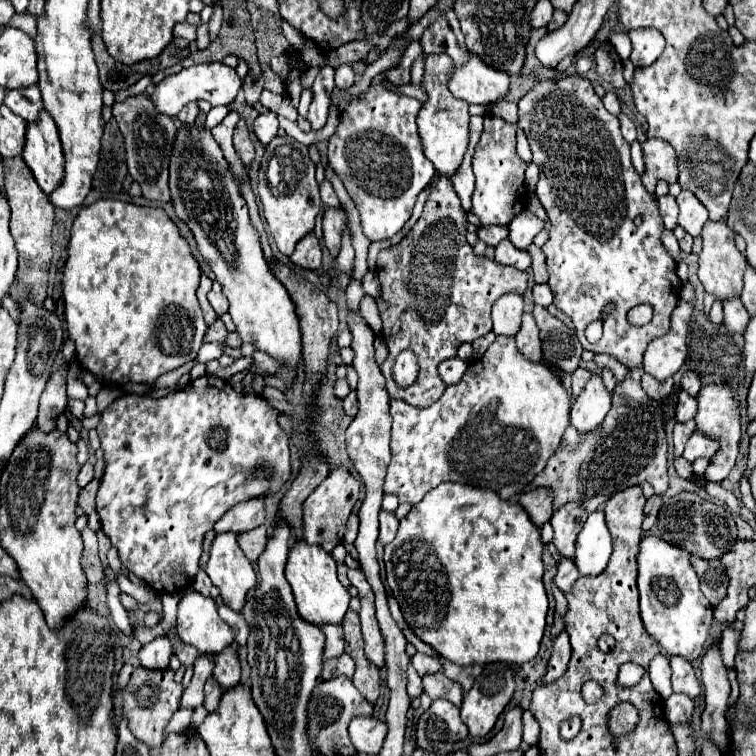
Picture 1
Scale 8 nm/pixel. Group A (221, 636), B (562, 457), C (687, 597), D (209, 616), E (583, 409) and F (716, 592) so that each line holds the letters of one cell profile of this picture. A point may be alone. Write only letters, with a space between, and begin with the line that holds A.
A D
B
C
E
F

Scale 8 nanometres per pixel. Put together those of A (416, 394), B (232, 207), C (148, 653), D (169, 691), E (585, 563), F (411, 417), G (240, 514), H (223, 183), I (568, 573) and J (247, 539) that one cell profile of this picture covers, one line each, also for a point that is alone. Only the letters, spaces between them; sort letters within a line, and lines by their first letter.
A
B H
C
D
E
F
G
I
J

